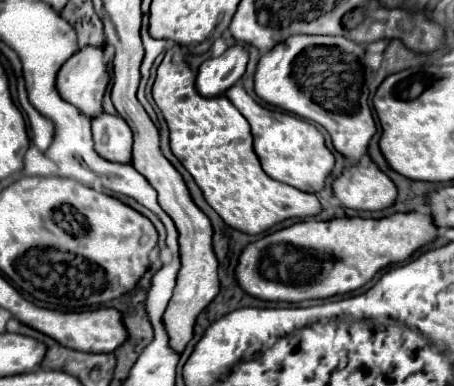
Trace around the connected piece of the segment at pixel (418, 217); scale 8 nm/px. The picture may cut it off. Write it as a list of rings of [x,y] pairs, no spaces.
[[[419,212],[391,214],[387,218],[305,220],[251,242],[239,256],[235,276],[247,294],[261,300],[331,298],[365,286],[379,270],[391,264],[405,262],[415,250],[431,244],[437,232],[433,216]]]

